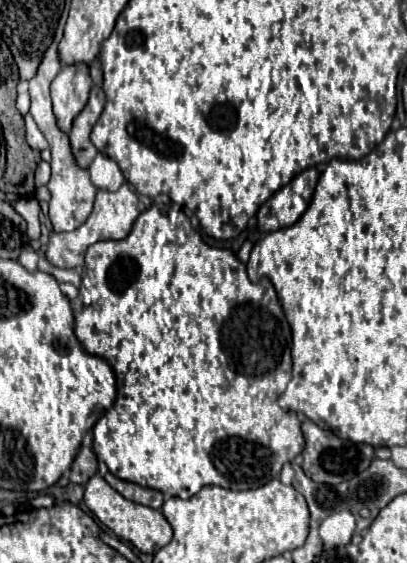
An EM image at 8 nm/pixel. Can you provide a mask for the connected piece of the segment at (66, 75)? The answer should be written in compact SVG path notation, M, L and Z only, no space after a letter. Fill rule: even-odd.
M63 64L55 80L51 82L53 112L59 126L69 132L75 116L87 104L91 90L91 76L87 64Z

